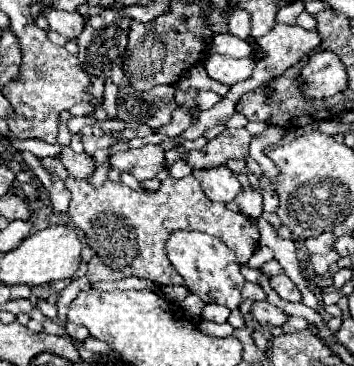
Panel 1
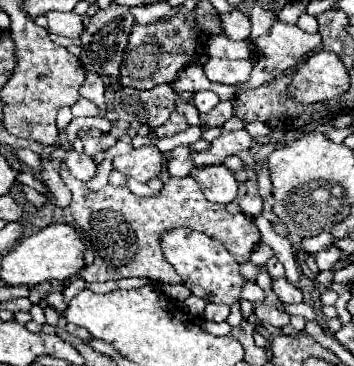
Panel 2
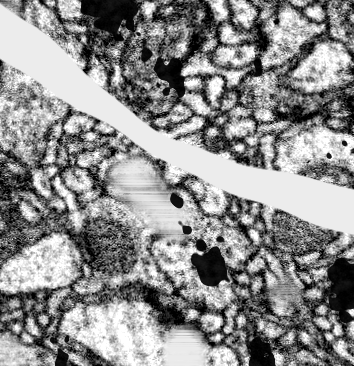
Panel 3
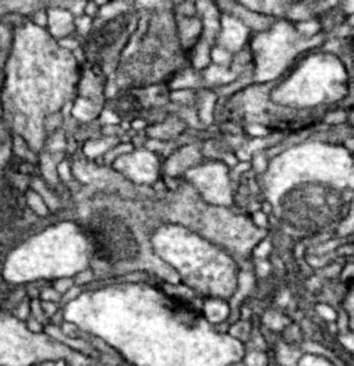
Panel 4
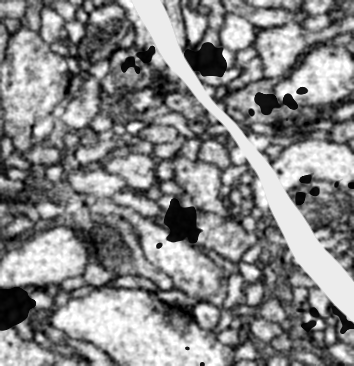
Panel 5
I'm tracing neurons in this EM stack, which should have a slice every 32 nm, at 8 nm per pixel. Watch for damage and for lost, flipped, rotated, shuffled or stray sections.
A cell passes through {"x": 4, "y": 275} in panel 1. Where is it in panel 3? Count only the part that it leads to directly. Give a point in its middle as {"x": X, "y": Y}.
{"x": 55, "y": 262}

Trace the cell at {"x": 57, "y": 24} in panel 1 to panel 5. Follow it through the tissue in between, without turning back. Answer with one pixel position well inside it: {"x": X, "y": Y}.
{"x": 52, "y": 24}

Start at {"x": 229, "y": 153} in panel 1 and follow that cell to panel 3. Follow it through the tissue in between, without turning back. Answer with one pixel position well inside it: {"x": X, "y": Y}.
{"x": 238, "y": 128}

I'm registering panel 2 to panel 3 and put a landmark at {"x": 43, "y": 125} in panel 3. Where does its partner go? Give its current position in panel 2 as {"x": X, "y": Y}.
{"x": 52, "y": 107}

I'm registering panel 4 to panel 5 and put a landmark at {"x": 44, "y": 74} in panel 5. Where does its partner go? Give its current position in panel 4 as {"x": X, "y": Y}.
{"x": 52, "y": 69}

